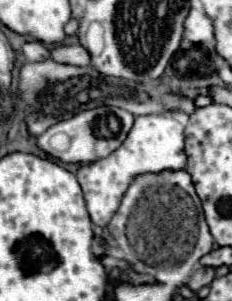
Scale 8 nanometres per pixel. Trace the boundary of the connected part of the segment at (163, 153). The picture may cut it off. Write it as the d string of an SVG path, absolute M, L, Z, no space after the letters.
M142 115L136 117L132 131L126 141L108 157L90 165L82 165L78 171L78 183L84 191L88 213L92 221L100 227L108 225L116 207L120 205L120 195L124 195L128 183L144 171L162 171L162 169L180 169L186 167L184 153L184 127L178 119L170 115Z

